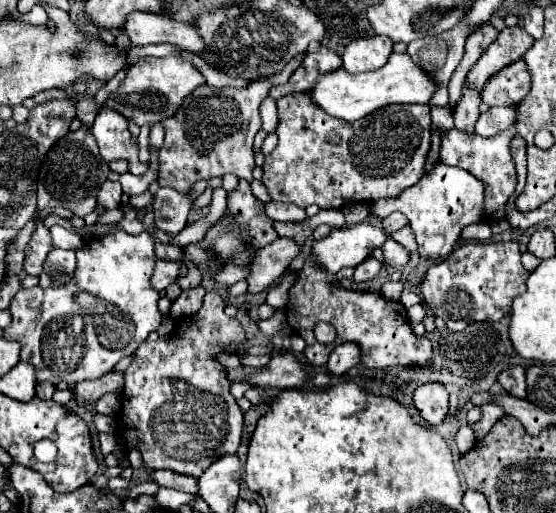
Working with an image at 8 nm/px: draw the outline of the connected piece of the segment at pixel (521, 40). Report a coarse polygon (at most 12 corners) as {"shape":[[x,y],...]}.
{"shape":[[506,27],[468,71],[482,91],[488,77],[522,59],[534,37]]}

